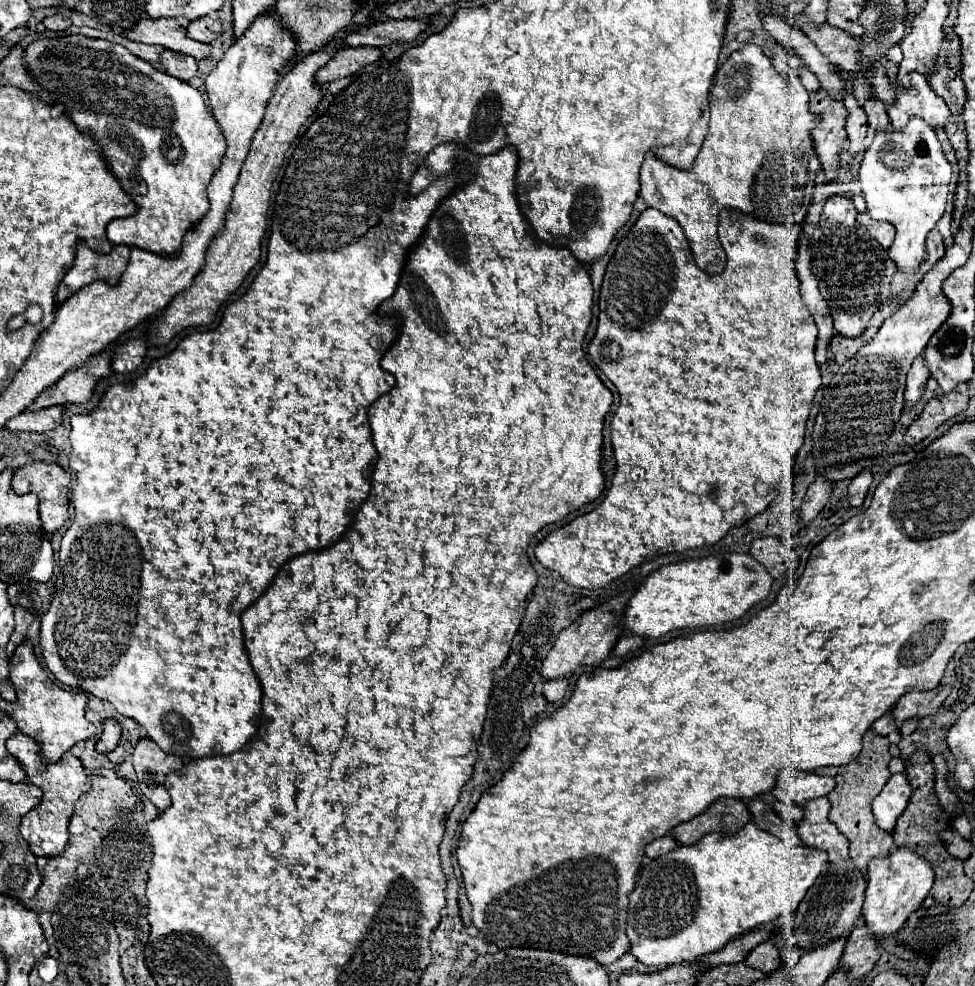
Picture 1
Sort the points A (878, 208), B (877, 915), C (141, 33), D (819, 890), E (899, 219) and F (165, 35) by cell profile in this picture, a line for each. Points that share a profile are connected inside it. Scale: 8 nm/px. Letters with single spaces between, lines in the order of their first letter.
A E
B
C F
D

